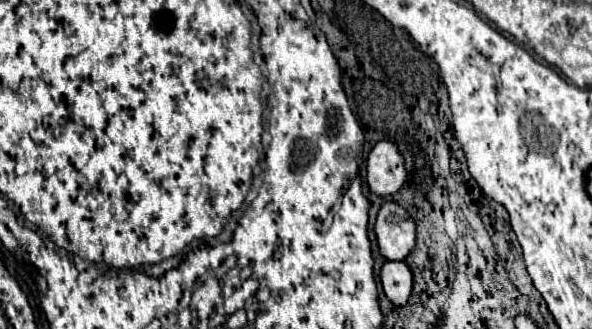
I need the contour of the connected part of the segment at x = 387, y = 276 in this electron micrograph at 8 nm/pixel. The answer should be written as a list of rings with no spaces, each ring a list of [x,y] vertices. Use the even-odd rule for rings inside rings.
[[[386,261],[380,269],[380,281],[392,305],[406,305],[412,293],[412,273],[404,261]]]

